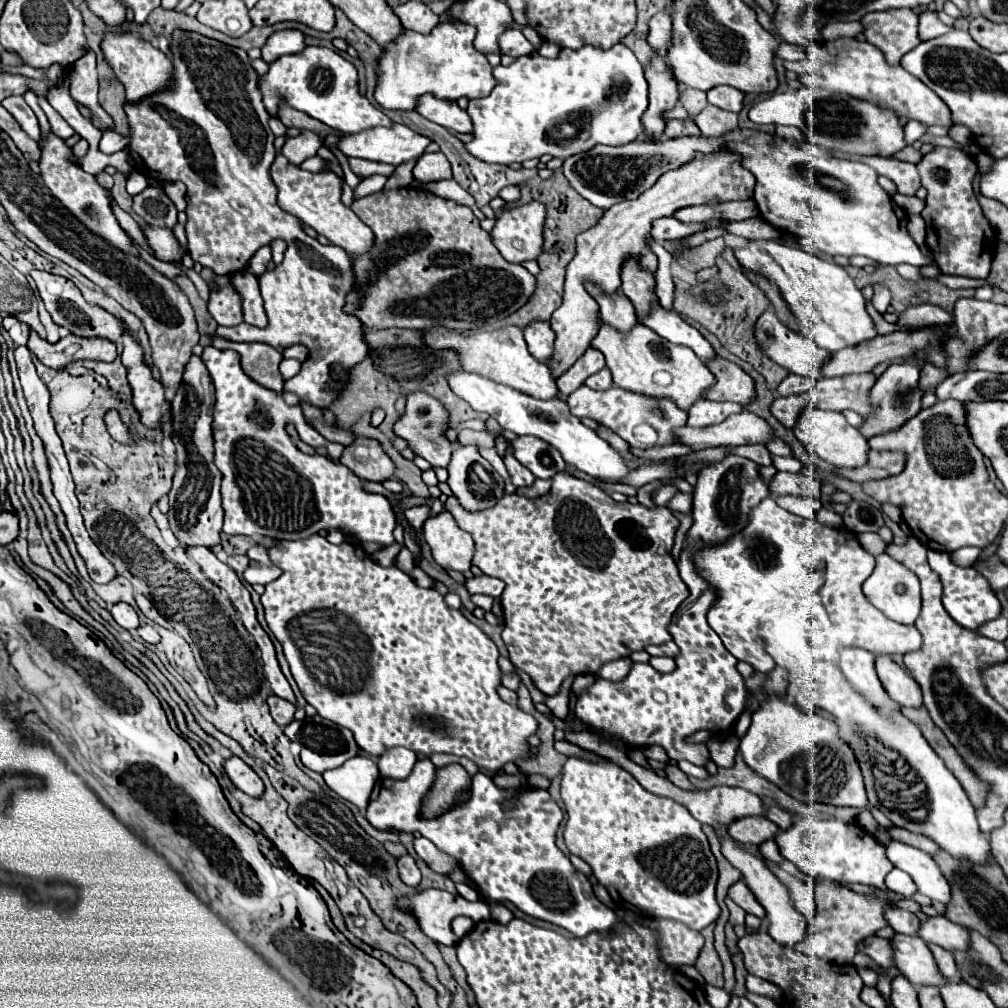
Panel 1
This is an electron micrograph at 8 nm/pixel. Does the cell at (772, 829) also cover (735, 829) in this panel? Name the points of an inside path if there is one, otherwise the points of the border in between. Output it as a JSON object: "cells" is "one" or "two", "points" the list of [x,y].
{"cells":"one","points":[[753,831]]}

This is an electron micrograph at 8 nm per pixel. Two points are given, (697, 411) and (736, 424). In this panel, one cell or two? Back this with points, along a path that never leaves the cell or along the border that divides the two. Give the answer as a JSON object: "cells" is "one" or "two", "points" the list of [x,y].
{"cells":"two","points":[[687,425],[696,428],[711,426],[723,422],[727,417],[730,417],[732,414],[743,412],[744,408]]}

